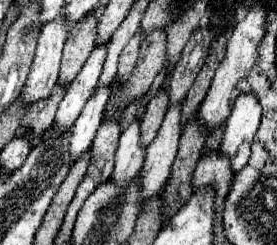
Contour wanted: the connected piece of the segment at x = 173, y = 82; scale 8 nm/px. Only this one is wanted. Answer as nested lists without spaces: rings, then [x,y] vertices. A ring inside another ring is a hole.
[[[195,35],[187,41],[185,49],[181,51],[181,61],[177,61],[177,65],[175,65],[175,69],[173,69],[171,77],[169,77],[171,103],[177,103],[187,95],[187,91],[193,85],[193,79],[195,79],[195,75],[199,71],[199,67],[195,67],[195,71],[187,69],[187,59],[189,59],[189,53],[193,51],[193,47],[195,47]]]

